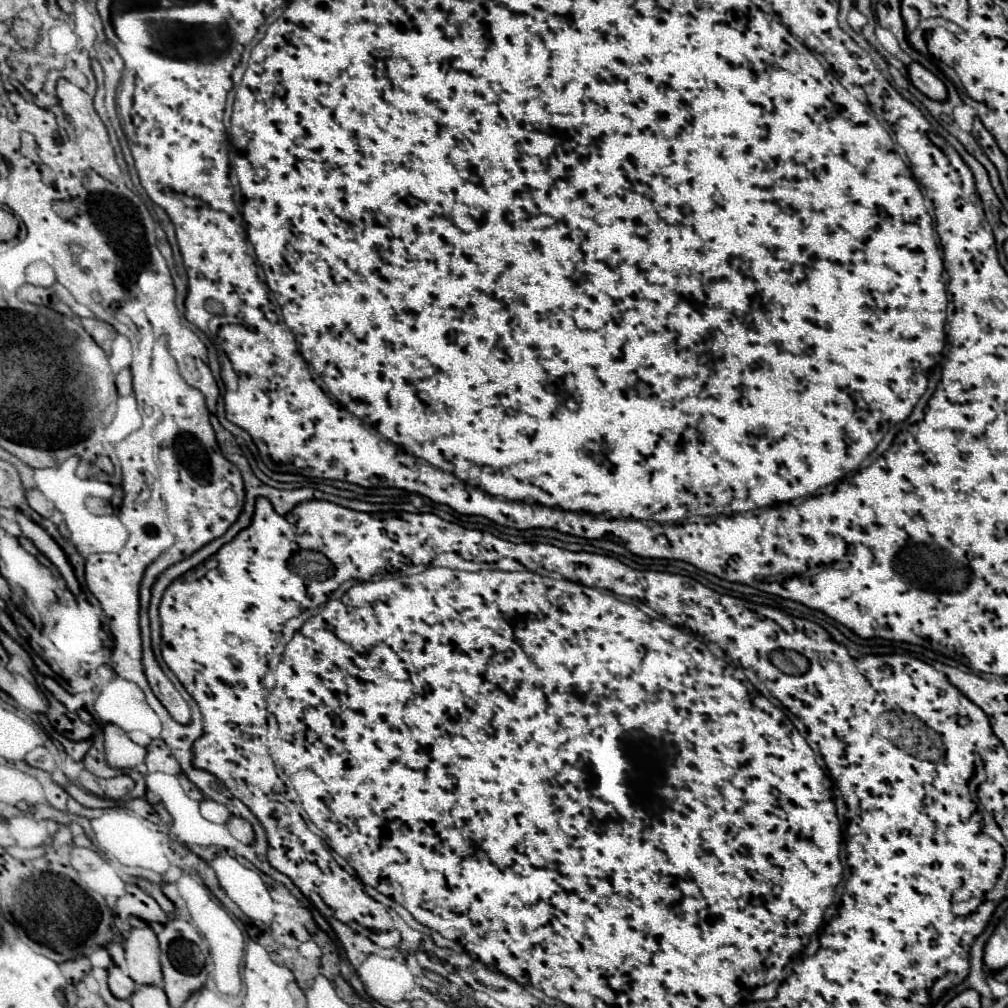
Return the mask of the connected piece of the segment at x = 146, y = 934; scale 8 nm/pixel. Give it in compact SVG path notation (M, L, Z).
M150 927L130 929L126 941L126 969L136 985L160 985L160 949L156 933Z

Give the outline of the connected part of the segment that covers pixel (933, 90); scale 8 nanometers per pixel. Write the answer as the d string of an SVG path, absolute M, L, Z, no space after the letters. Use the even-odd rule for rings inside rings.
M912 63L908 67L908 77L912 81L912 85L922 91L926 97L934 99L934 101L944 101L948 97L946 93L946 85L928 69L924 69L920 63Z

